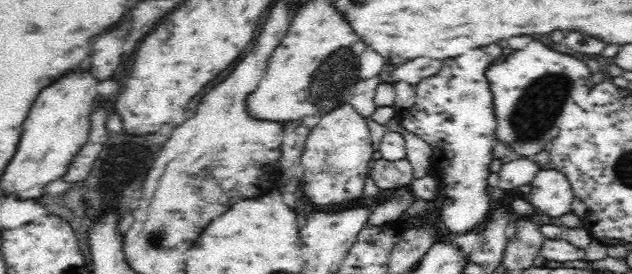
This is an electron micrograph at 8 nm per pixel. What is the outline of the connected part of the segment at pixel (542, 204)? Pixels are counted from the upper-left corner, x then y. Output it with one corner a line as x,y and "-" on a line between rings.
539,168
529,184
531,192
525,197
536,211
553,218
571,212
574,195
562,173
555,169

